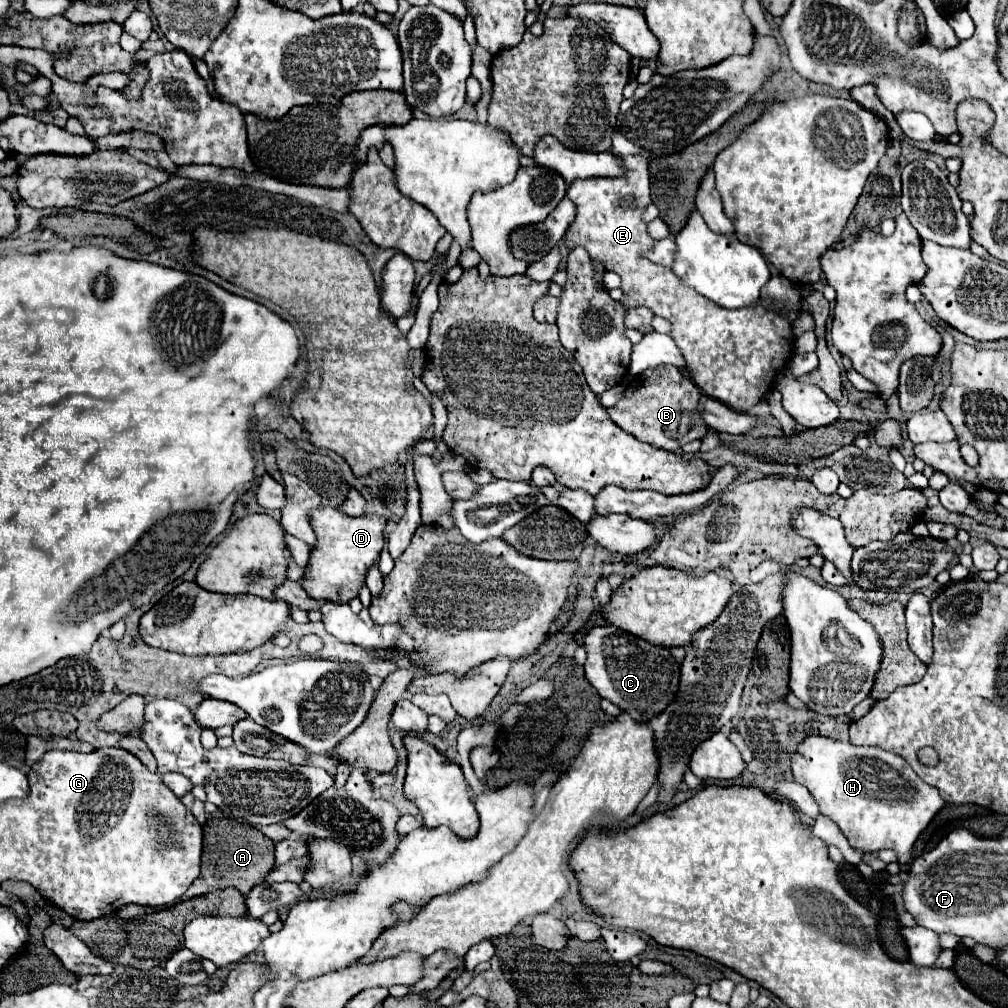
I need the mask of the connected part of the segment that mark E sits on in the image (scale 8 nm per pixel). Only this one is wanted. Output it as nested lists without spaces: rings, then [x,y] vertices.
[[[626,155],[622,159],[622,165],[626,173],[622,177],[590,177],[582,181],[572,181],[568,187],[566,197],[576,205],[576,219],[568,227],[564,235],[564,245],[572,251],[574,247],[584,247],[592,261],[598,261],[604,265],[604,269],[614,271],[622,279],[622,305],[624,307],[648,307],[654,315],[664,317],[672,323],[670,337],[678,345],[682,357],[686,359],[686,365],[692,369],[692,379],[700,387],[700,391],[708,397],[714,397],[716,401],[728,405],[730,409],[744,413],[750,407],[754,407],[764,393],[772,389],[774,383],[774,355],[778,355],[778,373],[788,367],[788,361],[794,353],[794,323],[798,319],[796,311],[774,311],[764,307],[762,303],[754,305],[754,311],[728,311],[720,305],[708,301],[694,289],[688,289],[676,281],[672,271],[668,267],[656,265],[652,261],[644,261],[640,253],[648,251],[654,243],[652,237],[646,233],[646,223],[642,221],[644,209],[652,203],[650,199],[650,173],[648,173],[648,161],[642,155]]]

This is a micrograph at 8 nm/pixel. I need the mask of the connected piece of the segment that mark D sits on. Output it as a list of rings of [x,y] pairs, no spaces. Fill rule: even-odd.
[[[316,507],[310,511],[310,525],[316,533],[316,545],[310,551],[310,561],[304,569],[304,577],[300,585],[306,589],[308,597],[316,601],[332,601],[332,603],[348,603],[358,597],[360,585],[364,585],[364,577],[370,565],[376,565],[382,545],[384,545],[384,525],[386,519],[378,515],[360,515],[350,517],[340,513],[340,509],[332,507]]]

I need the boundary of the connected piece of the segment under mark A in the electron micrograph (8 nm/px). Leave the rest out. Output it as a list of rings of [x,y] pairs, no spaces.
[[[212,817],[210,821],[204,823],[204,851],[202,851],[200,877],[190,885],[190,889],[180,897],[180,901],[226,887],[234,887],[242,895],[246,895],[252,887],[264,881],[264,877],[272,871],[272,867],[274,867],[274,843],[266,835],[234,819]]]

